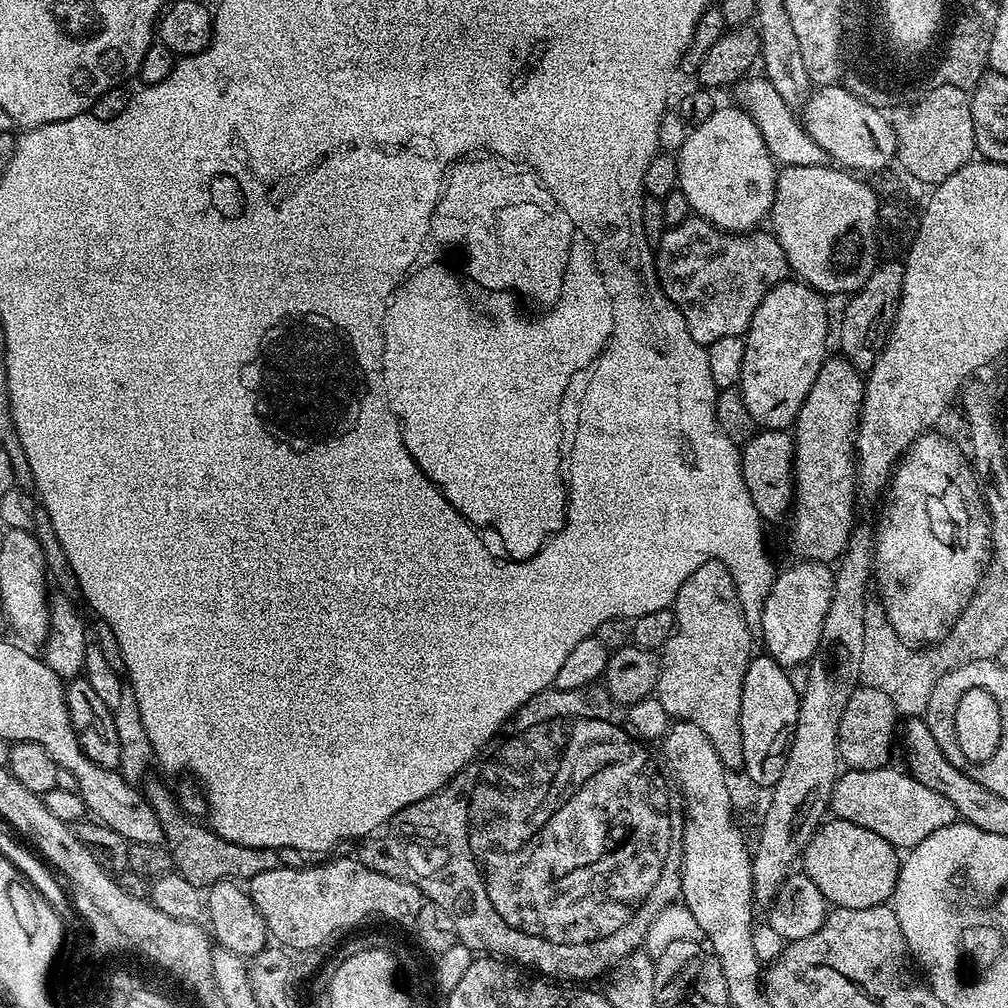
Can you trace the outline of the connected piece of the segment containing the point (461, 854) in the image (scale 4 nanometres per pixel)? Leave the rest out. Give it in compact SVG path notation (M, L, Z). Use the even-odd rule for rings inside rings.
M553 686L527 700L516 711L516 715L497 732L496 739L491 740L480 751L480 755L471 760L445 788L422 798L422 802L406 806L375 834L363 837L358 844L358 859L370 870L378 870L378 874L410 882L431 903L442 906L442 910L446 910L452 920L457 941L472 949L473 953L503 958L541 977L555 978L560 982L592 982L588 980L595 976L603 977L628 955L637 951L644 943L646 930L650 930L650 922L654 922L654 918L658 918L658 914L662 914L666 906L677 903L681 895L683 842L676 844L676 840L672 838L670 826L674 820L673 817L668 817L669 781L665 773L660 773L655 762L648 757L648 748L649 745L632 732L625 709L614 703L607 688L589 686L578 690L562 690ZM634 912L638 912L634 920L618 930ZM596 924L618 926L612 930L612 938L606 938L606 934L602 934L604 930L598 930L600 936L596 936Z

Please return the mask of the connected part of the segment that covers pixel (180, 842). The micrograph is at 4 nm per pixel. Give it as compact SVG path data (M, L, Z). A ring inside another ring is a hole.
M152 782L142 788L144 797L150 802L158 822L162 824L163 843L170 854L175 871L192 885L209 888L222 880L247 882L254 874L266 874L278 866L277 849L242 846L240 843L224 839L207 825L200 825L190 820L179 808L171 792L162 784Z

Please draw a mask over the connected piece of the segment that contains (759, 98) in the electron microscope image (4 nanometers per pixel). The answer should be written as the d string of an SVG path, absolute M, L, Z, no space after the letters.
M752 74L735 85L735 103L750 114L766 142L768 152L777 165L785 168L794 166L818 166L824 164L826 153L814 138L810 138L807 127L798 119L797 113L782 100L777 90L763 74Z

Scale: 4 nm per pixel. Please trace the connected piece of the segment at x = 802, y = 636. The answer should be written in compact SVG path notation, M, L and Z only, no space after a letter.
M796 562L793 568L781 571L772 582L772 589L760 615L758 632L764 635L767 655L773 656L779 664L807 665L819 650L823 622L830 610L834 590L834 572L829 565L815 562Z

